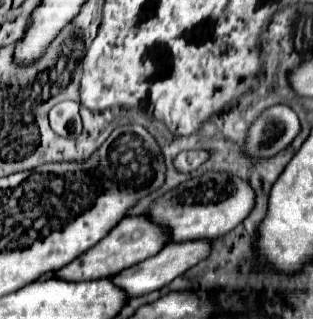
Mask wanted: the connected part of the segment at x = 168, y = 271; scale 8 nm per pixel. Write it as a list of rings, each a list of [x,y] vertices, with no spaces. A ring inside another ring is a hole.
[[[188,240],[188,242],[176,242],[176,244],[166,244],[156,256],[136,264],[136,266],[130,266],[126,270],[122,270],[120,274],[114,276],[116,284],[130,296],[142,296],[142,294],[148,294],[152,290],[160,290],[162,286],[170,284],[176,276],[184,274],[186,270],[190,270],[192,266],[196,266],[200,260],[208,258],[208,250],[212,250],[212,240]]]

